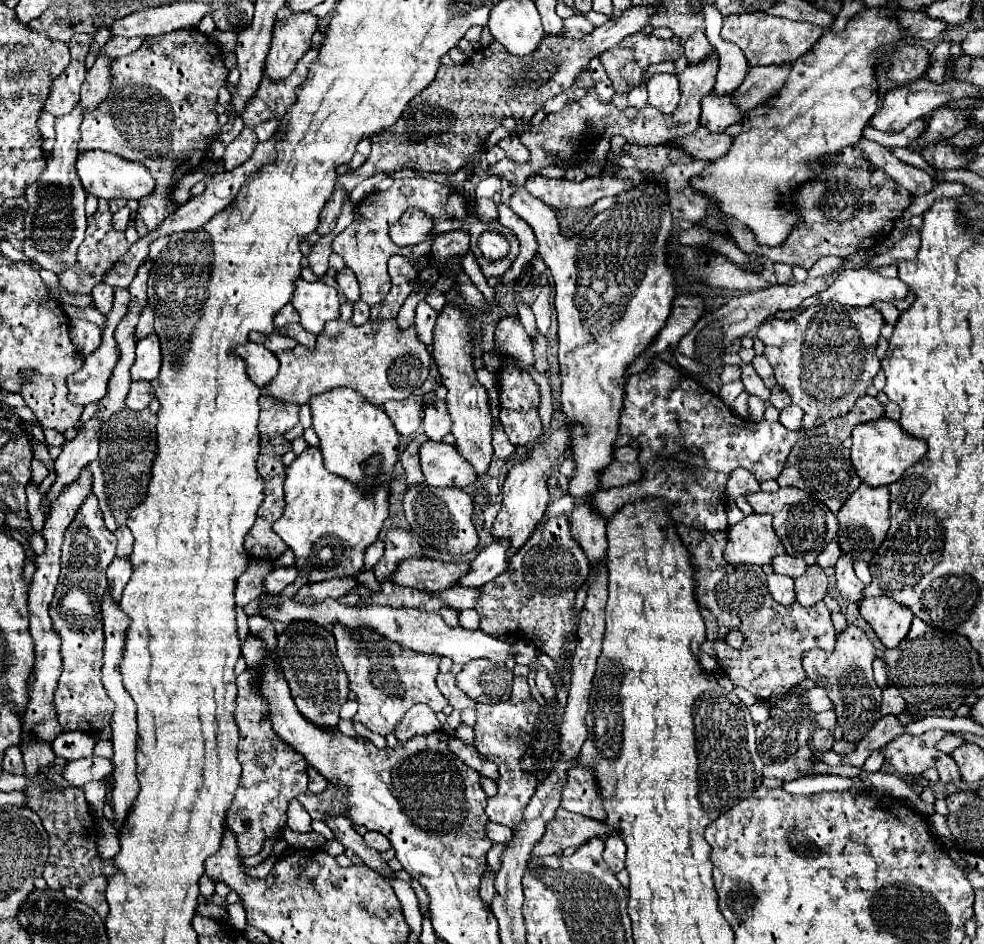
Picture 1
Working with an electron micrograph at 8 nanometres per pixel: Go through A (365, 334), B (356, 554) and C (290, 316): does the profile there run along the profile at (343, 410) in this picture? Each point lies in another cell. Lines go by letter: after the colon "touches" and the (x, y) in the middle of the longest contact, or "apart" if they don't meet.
A: touches (350, 388)
B: touches (345, 478)
C: apart

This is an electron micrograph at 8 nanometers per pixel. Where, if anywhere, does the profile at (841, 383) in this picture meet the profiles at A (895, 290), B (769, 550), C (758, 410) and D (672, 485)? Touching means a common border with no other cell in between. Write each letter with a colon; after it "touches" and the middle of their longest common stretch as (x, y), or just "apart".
A: touches (846, 305)
B: apart
C: apart
D: touches (836, 417)

